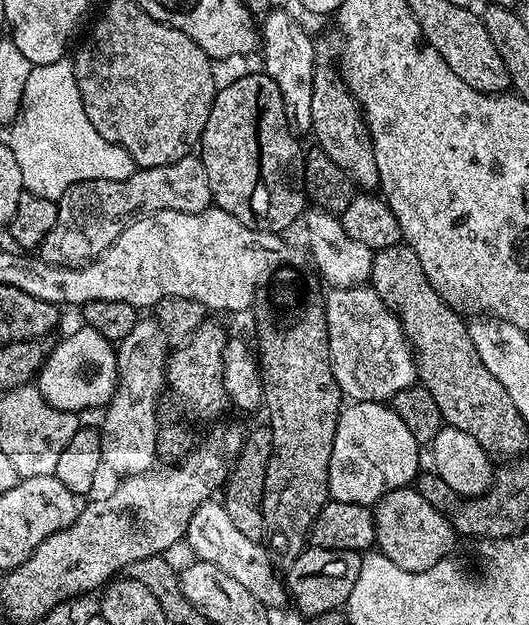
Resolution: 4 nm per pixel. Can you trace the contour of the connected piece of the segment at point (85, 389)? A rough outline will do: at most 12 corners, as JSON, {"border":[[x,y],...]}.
{"border":[[84,325],[48,351],[37,387],[55,409],[104,407],[112,341]]}

